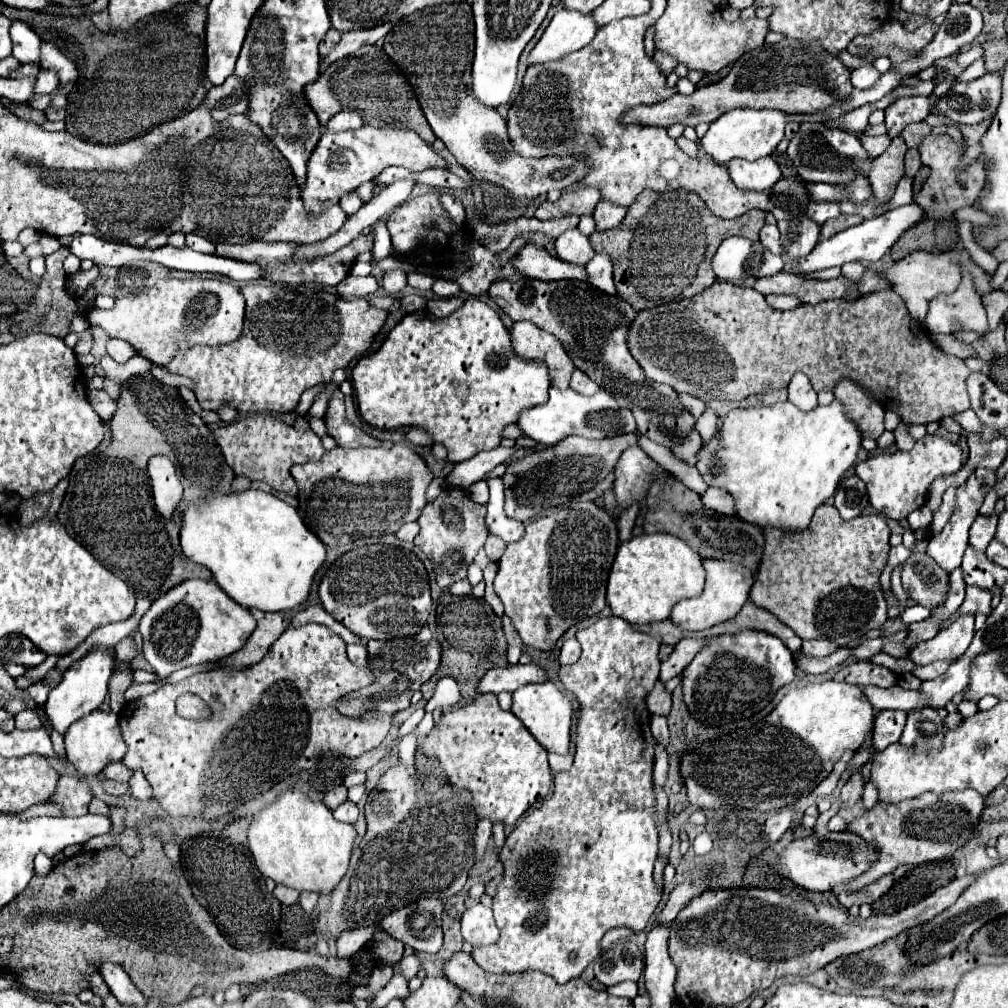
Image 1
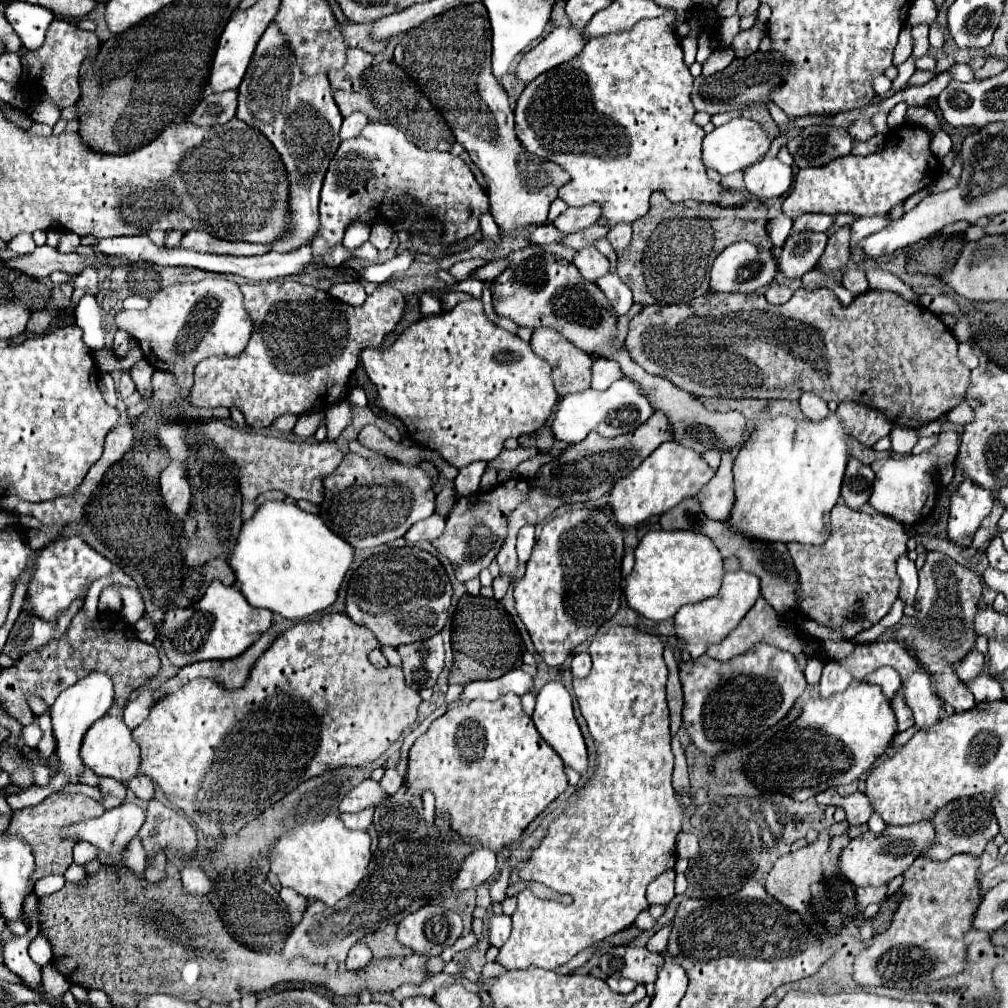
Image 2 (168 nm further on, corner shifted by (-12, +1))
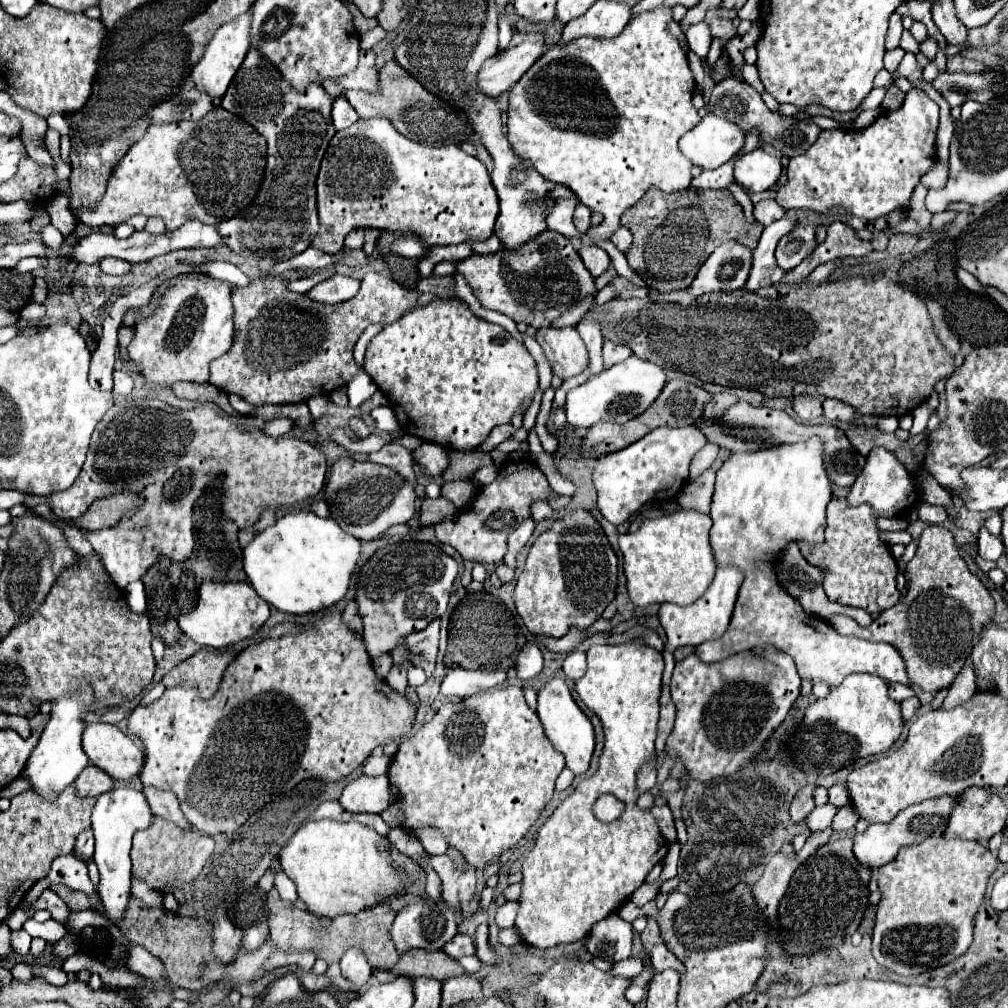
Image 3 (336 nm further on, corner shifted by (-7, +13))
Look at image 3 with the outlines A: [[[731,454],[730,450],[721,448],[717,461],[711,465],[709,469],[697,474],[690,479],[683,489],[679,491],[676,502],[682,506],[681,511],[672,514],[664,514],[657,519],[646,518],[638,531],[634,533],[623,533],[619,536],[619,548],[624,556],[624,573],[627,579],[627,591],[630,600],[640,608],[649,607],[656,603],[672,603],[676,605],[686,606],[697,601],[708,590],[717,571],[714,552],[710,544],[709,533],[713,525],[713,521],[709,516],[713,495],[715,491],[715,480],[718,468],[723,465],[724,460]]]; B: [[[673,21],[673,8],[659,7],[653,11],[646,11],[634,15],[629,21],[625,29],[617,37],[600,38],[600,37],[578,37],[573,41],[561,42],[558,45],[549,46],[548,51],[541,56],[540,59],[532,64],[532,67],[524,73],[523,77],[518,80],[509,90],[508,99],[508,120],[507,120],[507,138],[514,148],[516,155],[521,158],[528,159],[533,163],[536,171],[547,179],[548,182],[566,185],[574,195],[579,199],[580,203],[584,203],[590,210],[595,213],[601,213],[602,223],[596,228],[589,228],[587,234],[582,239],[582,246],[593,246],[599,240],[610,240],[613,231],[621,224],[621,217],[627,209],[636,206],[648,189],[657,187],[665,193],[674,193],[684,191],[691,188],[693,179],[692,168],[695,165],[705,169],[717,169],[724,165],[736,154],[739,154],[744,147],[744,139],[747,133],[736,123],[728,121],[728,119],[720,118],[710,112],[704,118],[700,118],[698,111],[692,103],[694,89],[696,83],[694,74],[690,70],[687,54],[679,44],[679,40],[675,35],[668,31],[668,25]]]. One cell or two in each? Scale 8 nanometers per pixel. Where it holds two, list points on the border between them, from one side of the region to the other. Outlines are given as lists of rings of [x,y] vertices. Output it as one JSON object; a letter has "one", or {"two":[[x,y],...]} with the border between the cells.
{"A":{"two":[[682,509],[693,509],[708,514]]},"B":{"two":[[701,118],[678,141],[679,150],[693,165]]}}

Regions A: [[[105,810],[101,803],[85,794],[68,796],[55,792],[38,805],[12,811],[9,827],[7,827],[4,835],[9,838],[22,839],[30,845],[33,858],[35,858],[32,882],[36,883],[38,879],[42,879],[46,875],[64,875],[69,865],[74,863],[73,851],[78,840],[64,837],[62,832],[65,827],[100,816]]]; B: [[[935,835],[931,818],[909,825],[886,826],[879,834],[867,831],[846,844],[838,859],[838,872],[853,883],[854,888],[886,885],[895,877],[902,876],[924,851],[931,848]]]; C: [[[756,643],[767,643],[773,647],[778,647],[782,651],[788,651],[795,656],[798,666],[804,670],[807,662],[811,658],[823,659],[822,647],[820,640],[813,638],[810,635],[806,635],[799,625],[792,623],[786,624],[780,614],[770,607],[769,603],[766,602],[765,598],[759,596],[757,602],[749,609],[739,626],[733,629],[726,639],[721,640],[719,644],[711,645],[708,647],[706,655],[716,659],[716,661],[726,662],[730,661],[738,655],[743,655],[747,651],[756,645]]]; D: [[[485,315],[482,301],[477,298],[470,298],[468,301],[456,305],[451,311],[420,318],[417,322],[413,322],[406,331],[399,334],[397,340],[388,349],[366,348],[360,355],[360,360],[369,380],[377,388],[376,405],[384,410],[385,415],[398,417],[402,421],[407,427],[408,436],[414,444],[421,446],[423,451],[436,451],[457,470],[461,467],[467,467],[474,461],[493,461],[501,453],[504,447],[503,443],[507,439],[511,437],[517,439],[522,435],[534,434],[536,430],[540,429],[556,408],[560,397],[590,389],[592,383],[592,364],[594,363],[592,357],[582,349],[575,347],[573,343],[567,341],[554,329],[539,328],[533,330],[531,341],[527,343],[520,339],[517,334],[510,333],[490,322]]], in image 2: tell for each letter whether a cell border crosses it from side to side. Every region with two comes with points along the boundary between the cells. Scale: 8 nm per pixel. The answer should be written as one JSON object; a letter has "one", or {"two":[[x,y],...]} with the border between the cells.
{"A":"one","B":"one","C":"one","D":{"two":[[530,342],[530,348],[549,365],[552,385],[560,396]]}}

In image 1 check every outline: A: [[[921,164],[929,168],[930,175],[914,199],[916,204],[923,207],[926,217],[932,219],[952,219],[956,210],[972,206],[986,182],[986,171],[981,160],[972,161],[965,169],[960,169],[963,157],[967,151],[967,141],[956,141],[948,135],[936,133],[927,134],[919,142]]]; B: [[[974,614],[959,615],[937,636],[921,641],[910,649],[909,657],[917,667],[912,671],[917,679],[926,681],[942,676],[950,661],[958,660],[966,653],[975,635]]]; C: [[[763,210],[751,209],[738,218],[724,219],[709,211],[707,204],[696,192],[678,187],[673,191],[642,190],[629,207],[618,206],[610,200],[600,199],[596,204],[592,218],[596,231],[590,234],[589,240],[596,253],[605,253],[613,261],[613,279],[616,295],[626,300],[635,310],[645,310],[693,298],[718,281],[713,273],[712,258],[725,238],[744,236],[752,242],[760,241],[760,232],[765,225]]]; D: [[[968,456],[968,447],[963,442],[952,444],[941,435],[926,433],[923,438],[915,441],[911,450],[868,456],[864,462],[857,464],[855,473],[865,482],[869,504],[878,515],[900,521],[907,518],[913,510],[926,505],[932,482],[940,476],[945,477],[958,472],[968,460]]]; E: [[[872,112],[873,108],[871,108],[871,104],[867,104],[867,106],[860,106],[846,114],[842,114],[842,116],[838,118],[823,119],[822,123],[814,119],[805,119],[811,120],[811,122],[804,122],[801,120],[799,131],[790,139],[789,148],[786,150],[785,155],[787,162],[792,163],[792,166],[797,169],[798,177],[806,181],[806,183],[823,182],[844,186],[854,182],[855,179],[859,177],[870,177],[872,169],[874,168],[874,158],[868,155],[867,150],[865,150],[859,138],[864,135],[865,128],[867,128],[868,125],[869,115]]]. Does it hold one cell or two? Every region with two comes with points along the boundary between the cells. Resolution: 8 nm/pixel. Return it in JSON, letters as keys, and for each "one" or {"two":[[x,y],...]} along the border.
{"A":"one","B":{"two":[[949,661],[947,659],[936,659],[917,665]]},"C":{"two":[[628,207],[623,219],[614,227],[608,230],[596,231]]},"D":"one","E":{"two":[[821,123],[848,131],[858,138]]}}

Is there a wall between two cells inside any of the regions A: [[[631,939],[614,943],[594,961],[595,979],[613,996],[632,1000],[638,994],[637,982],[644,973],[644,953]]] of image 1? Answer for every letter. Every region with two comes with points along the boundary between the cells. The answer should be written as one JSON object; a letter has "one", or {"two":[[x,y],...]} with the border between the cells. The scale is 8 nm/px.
{"A":{"two":[[636,983],[631,980],[623,980],[607,987]]}}

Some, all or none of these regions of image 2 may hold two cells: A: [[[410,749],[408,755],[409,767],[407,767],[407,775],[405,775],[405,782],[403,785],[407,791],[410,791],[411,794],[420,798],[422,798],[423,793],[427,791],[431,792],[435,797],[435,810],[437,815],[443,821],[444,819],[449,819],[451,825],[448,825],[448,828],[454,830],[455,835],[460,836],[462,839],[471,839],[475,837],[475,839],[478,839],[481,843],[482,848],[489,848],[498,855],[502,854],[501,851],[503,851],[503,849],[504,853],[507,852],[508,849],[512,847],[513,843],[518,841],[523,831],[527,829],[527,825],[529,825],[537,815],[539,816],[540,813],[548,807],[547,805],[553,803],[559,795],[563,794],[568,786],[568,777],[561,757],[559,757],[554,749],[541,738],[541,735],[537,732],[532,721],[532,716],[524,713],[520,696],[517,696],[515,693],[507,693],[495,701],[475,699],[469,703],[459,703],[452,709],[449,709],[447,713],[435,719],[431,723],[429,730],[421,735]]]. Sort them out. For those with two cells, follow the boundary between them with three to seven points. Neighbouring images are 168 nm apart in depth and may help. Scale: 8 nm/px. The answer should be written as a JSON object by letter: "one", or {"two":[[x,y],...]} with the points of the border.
{"A":"one"}

